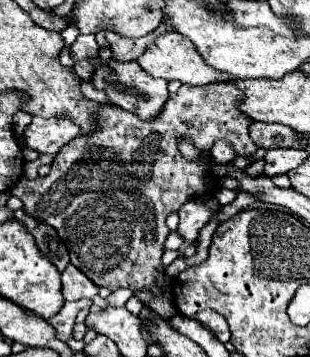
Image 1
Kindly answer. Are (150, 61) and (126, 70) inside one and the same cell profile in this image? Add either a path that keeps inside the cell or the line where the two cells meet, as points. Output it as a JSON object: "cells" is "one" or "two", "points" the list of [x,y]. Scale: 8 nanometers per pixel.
{"cells":"two","points":[[137,60],[137,63],[145,71],[147,71],[149,75],[152,75],[153,77],[166,79],[168,82]]}

